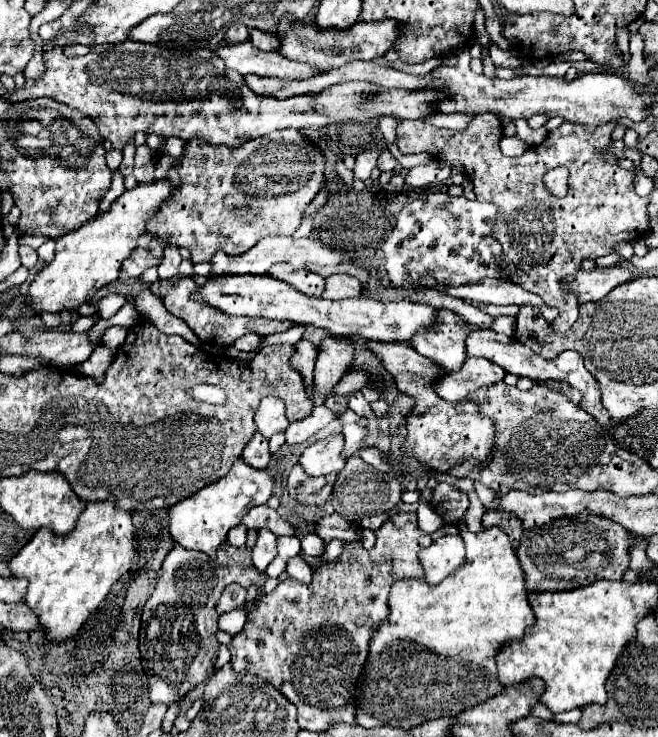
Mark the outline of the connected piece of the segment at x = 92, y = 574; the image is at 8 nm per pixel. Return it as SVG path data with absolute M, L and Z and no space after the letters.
M109 495L103 501L85 501L85 509L79 515L77 527L67 535L57 535L49 529L39 529L29 543L9 561L11 573L15 577L25 577L29 581L25 603L35 611L39 623L47 631L47 639L61 641L77 633L77 629L89 619L89 615L99 607L107 597L111 585L131 567L131 561L137 553L135 545L135 525L131 509L117 509L115 495Z

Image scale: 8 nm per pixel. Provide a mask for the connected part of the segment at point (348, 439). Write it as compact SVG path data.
M351 423L351 425L343 425L343 435L345 435L345 447L343 453L345 457L351 457L361 443L367 439L367 425L359 425L359 423Z

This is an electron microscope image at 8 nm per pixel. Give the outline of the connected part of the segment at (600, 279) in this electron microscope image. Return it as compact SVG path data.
M595 267L593 271L579 271L577 277L573 277L573 281L569 283L569 289L573 289L579 295L579 303L599 301L617 285L629 283L633 279L635 275L627 267Z

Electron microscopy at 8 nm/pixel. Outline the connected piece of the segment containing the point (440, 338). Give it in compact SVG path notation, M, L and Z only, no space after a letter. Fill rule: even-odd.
M441 309L437 329L417 333L417 337L413 337L413 349L431 361L437 361L447 371L459 371L467 359L465 339L469 333L469 323L465 323L457 313Z

